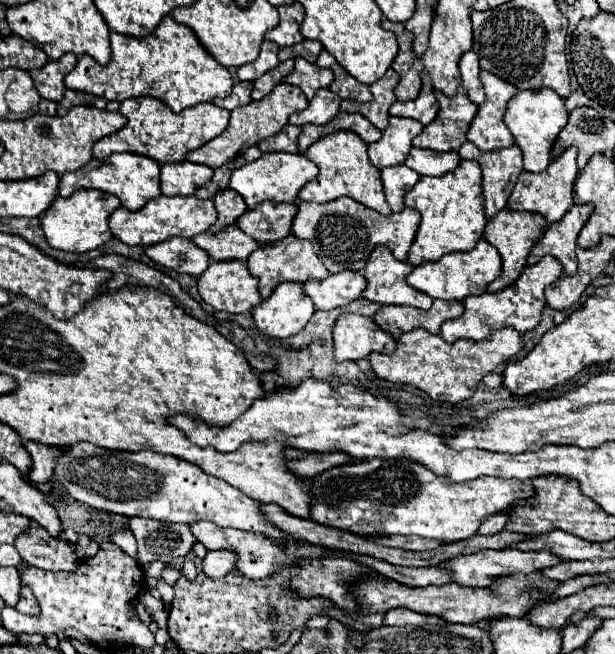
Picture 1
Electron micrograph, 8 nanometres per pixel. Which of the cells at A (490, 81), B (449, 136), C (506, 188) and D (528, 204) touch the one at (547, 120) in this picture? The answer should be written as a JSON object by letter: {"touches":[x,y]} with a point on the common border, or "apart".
{"A":{"touches":[505,121]},"B":"apart","C":{"touches":[521,154]},"D":{"touches":[540,170]}}

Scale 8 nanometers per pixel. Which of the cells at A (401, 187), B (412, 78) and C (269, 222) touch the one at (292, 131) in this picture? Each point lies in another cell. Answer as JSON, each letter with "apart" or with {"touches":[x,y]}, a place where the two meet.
{"A":"apart","B":"apart","C":"apart"}

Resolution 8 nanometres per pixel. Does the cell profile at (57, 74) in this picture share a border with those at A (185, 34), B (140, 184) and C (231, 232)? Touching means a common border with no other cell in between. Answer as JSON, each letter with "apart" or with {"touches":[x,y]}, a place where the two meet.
{"A":{"touches":[69,72]},"B":"apart","C":"apart"}

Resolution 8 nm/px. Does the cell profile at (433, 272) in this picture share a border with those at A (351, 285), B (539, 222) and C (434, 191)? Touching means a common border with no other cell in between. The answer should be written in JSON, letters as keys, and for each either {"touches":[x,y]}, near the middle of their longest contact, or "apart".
{"A":"apart","B":{"touches":[499,256]},"C":{"touches":[450,252]}}

